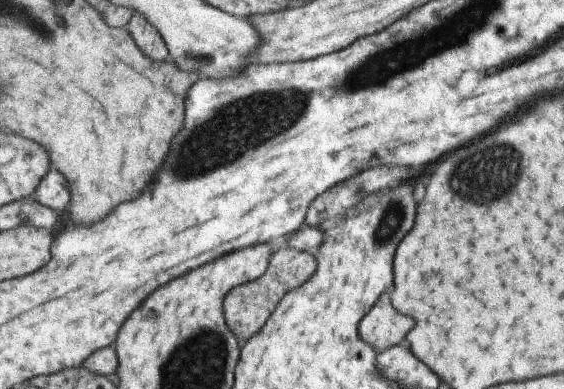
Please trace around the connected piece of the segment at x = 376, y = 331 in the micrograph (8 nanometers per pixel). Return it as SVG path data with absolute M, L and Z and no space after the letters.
M388 290L364 318L360 334L382 354L386 350L392 350L394 346L404 344L408 332L414 326L416 326L414 318L404 316L394 308L394 300Z

